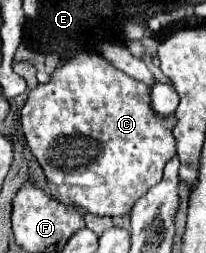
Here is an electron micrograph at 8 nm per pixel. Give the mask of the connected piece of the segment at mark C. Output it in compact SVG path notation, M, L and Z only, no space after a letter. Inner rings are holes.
M78 53L60 65L48 83L36 85L20 111L20 125L32 155L44 169L46 179L56 187L60 201L80 207L92 215L122 217L134 203L162 179L164 165L176 153L172 127L176 117L158 117L150 107L150 89L114 69L99 53Z

